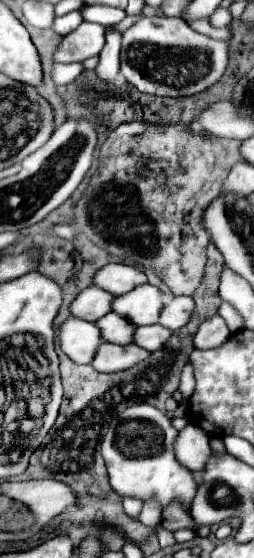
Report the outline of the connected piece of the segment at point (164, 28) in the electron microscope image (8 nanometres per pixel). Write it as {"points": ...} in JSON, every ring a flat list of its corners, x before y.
{"points":[[141,16,121,36,121,74,139,92,191,96,217,82,227,66,227,42,195,32,181,18]]}

